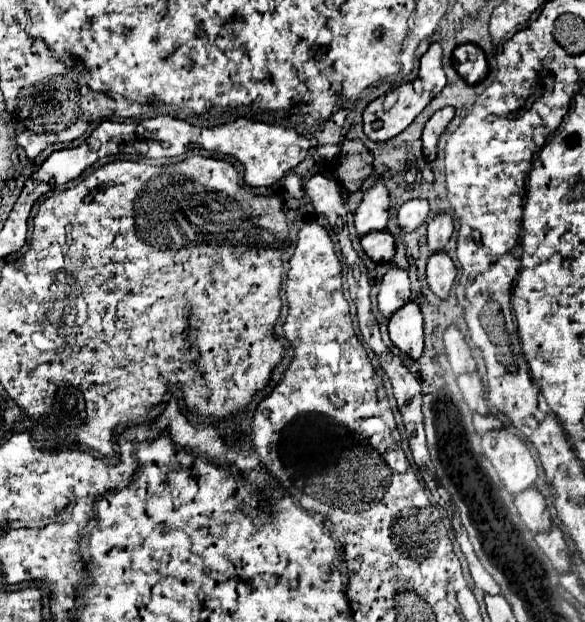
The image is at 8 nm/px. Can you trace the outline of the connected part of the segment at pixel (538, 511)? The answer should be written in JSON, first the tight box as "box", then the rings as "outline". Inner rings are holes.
{"box":[515,486,551,534],"outline":[[[535,486],[519,492],[515,496],[515,506],[519,508],[521,520],[527,524],[527,528],[533,534],[547,532],[547,528],[551,528],[551,516],[547,510],[547,502]]]}

